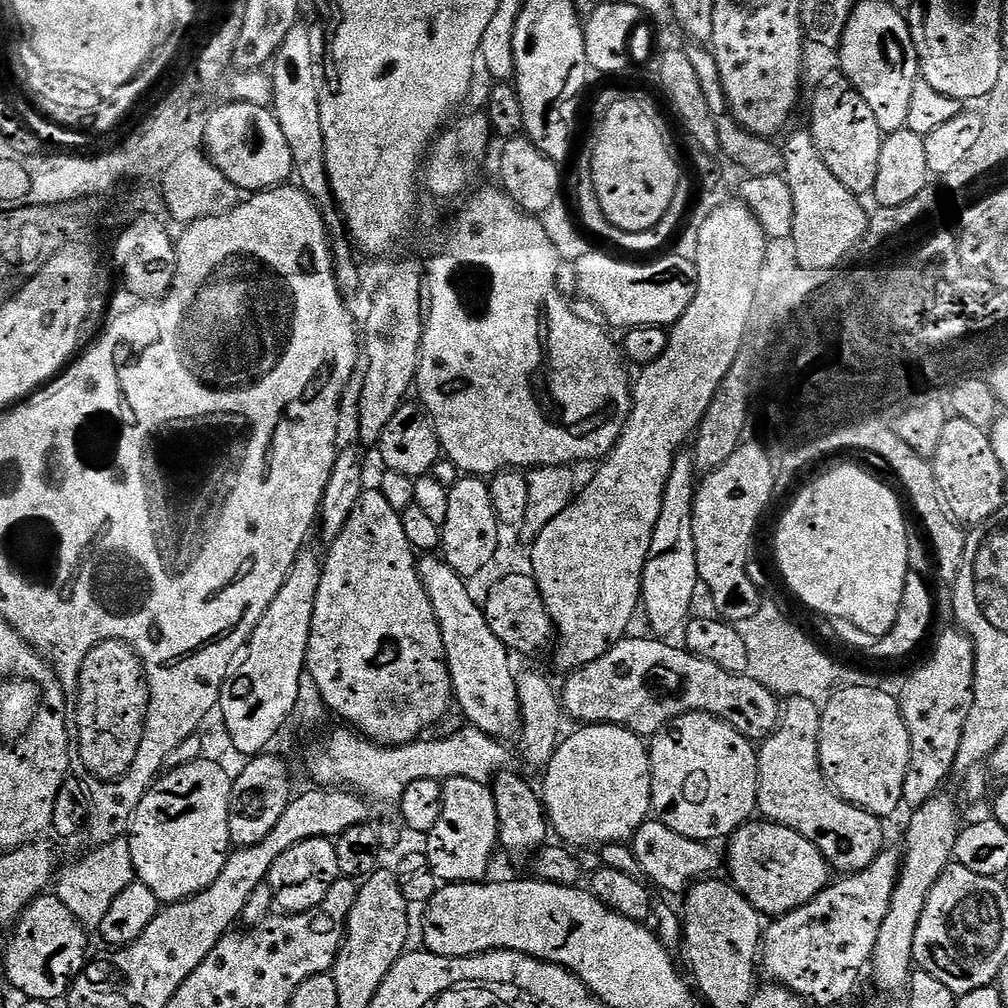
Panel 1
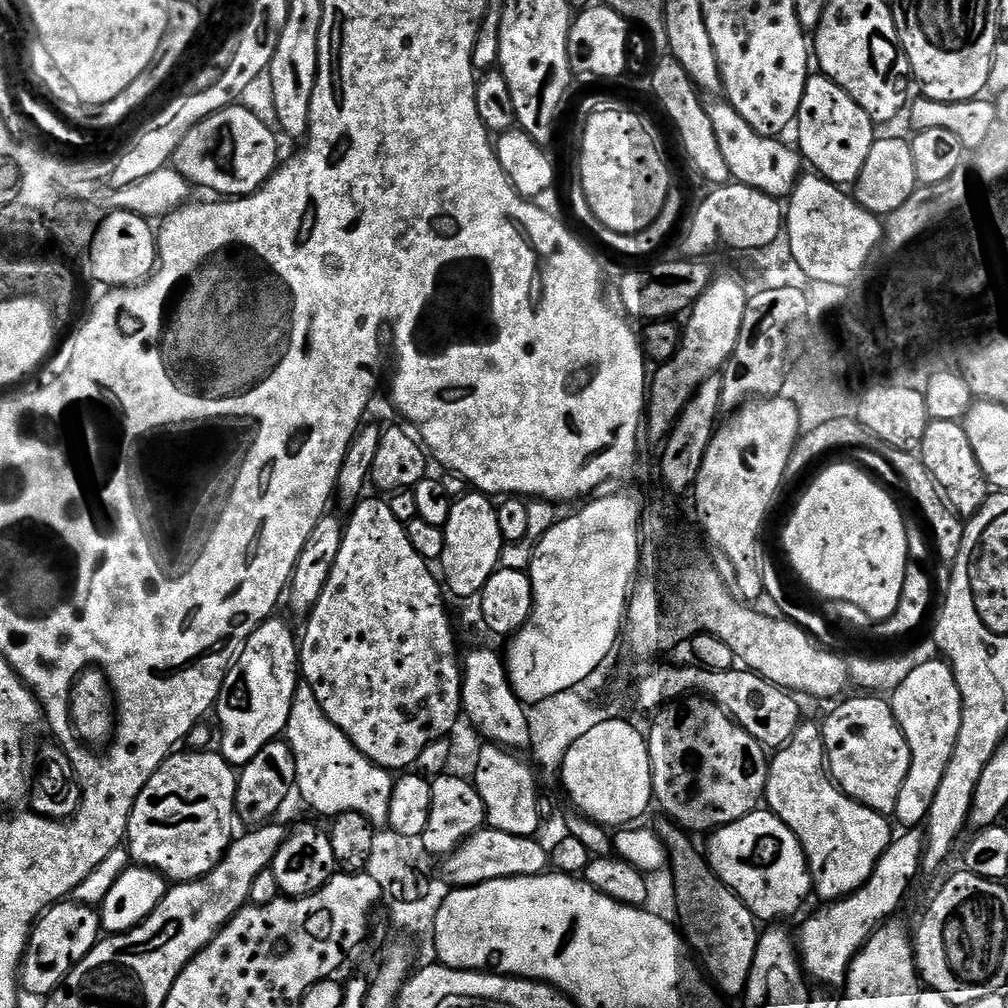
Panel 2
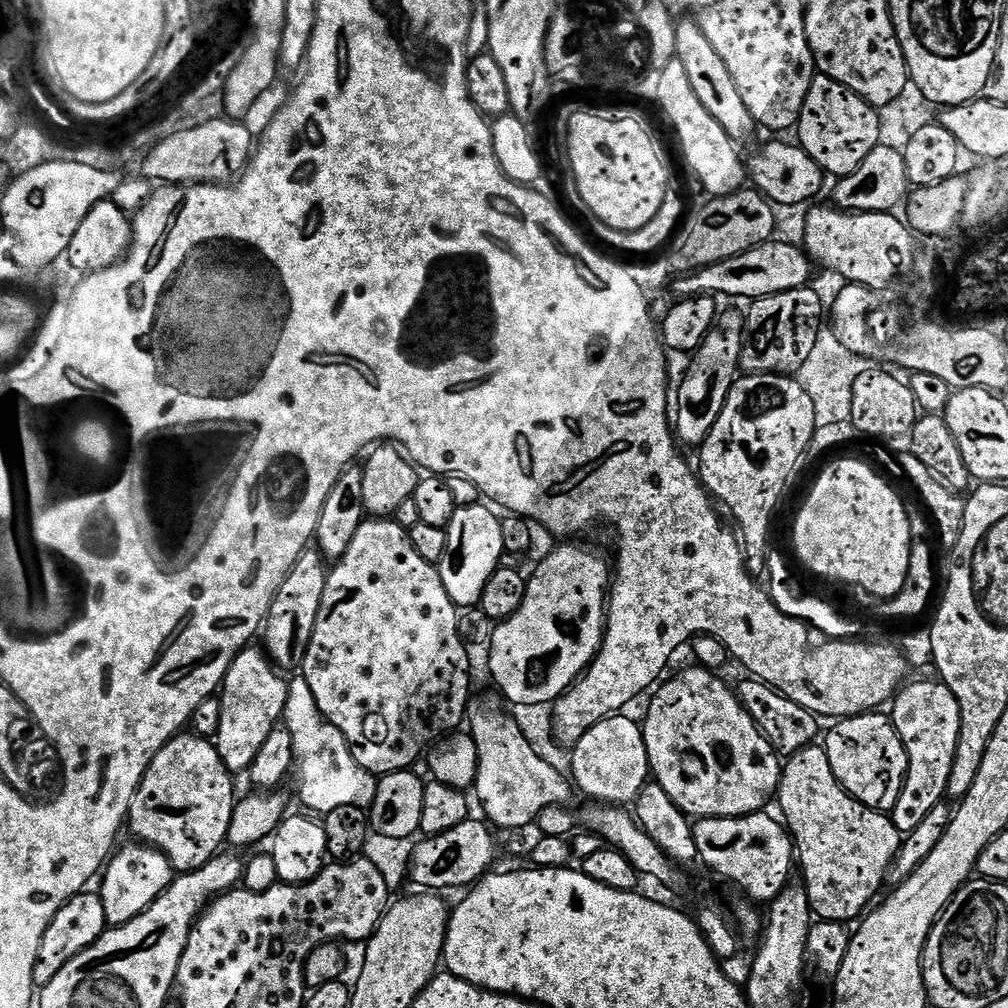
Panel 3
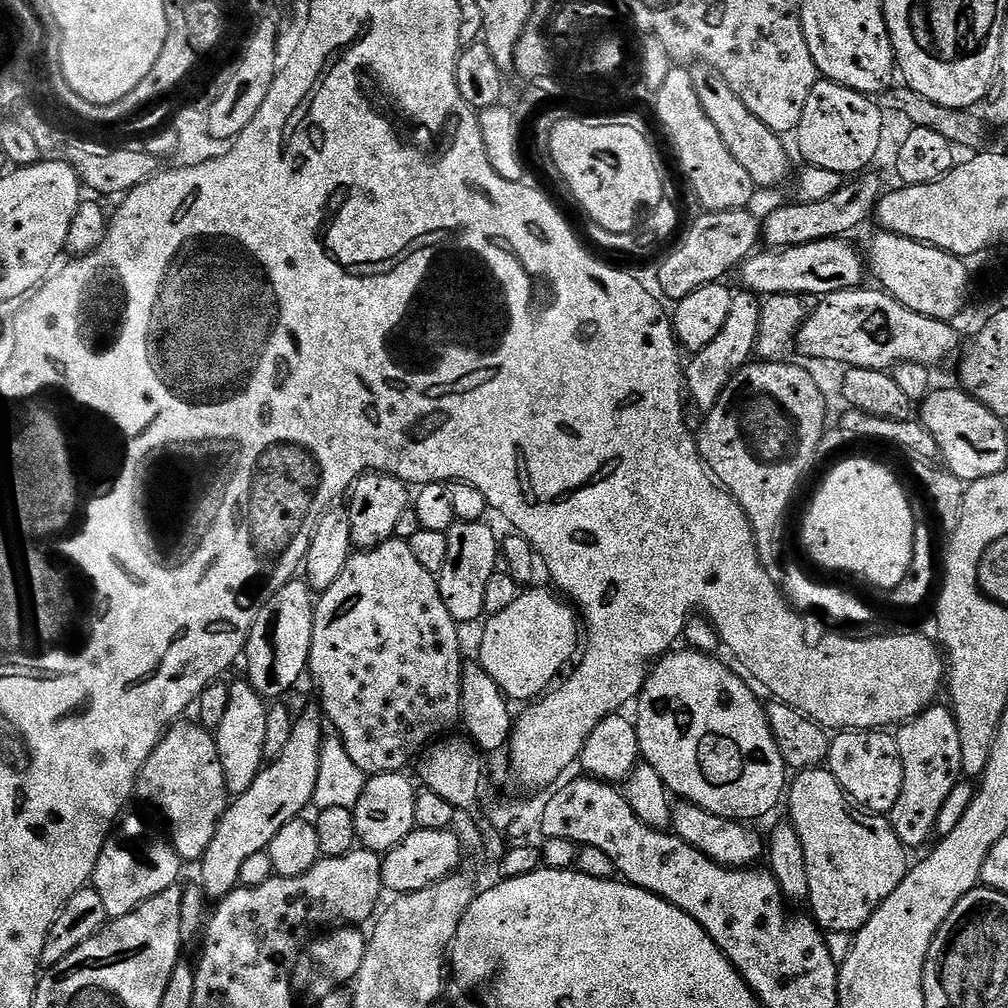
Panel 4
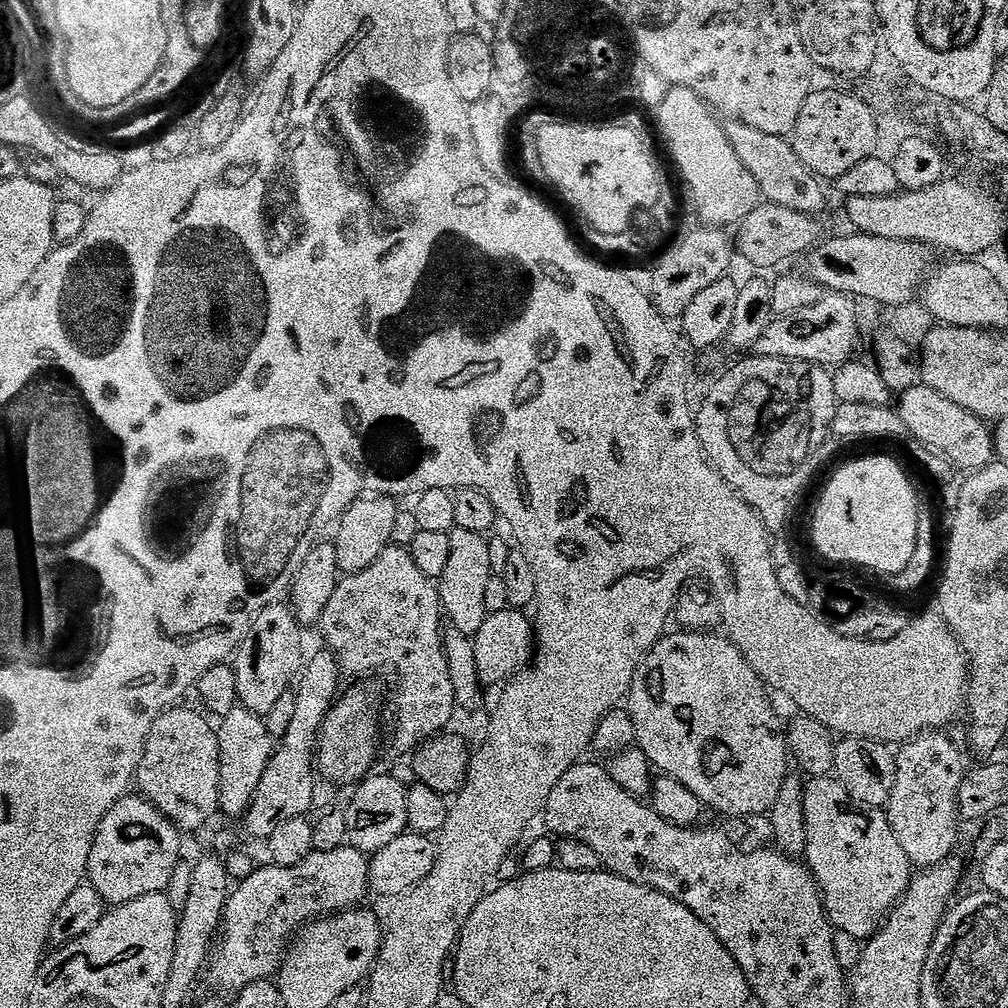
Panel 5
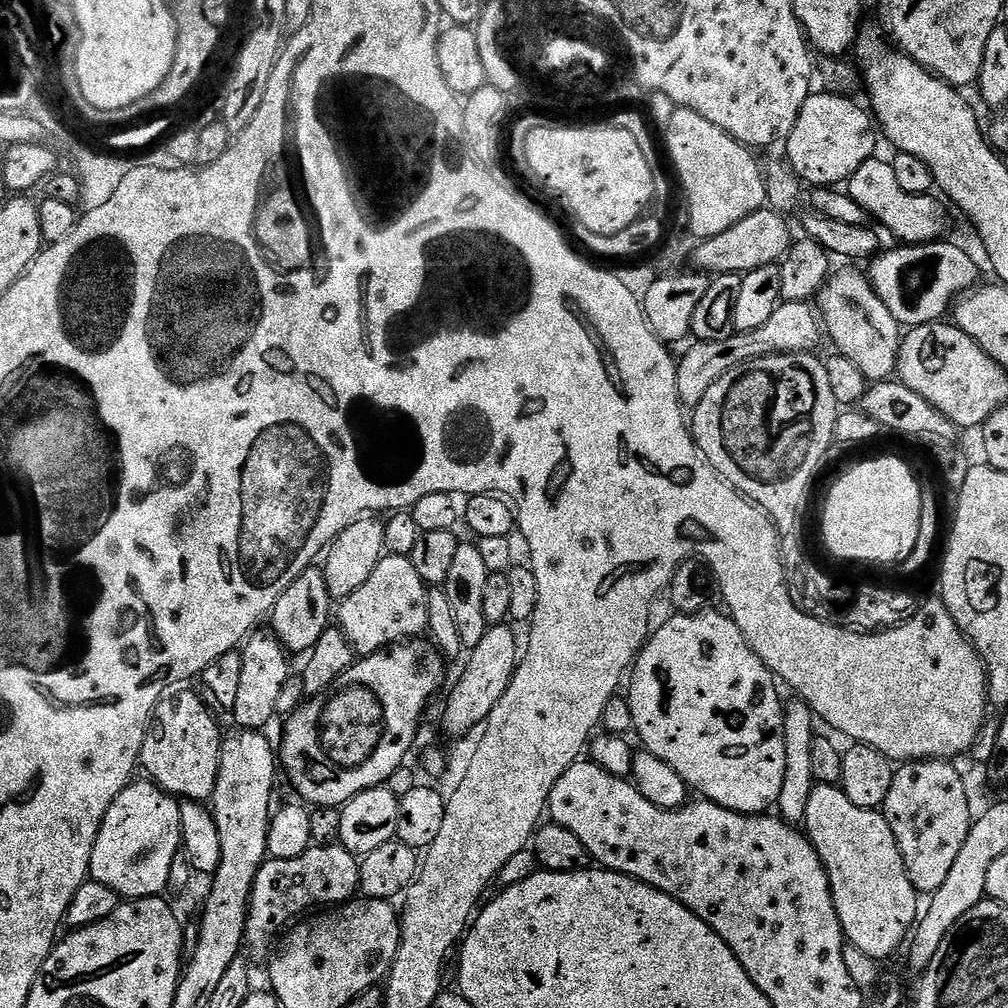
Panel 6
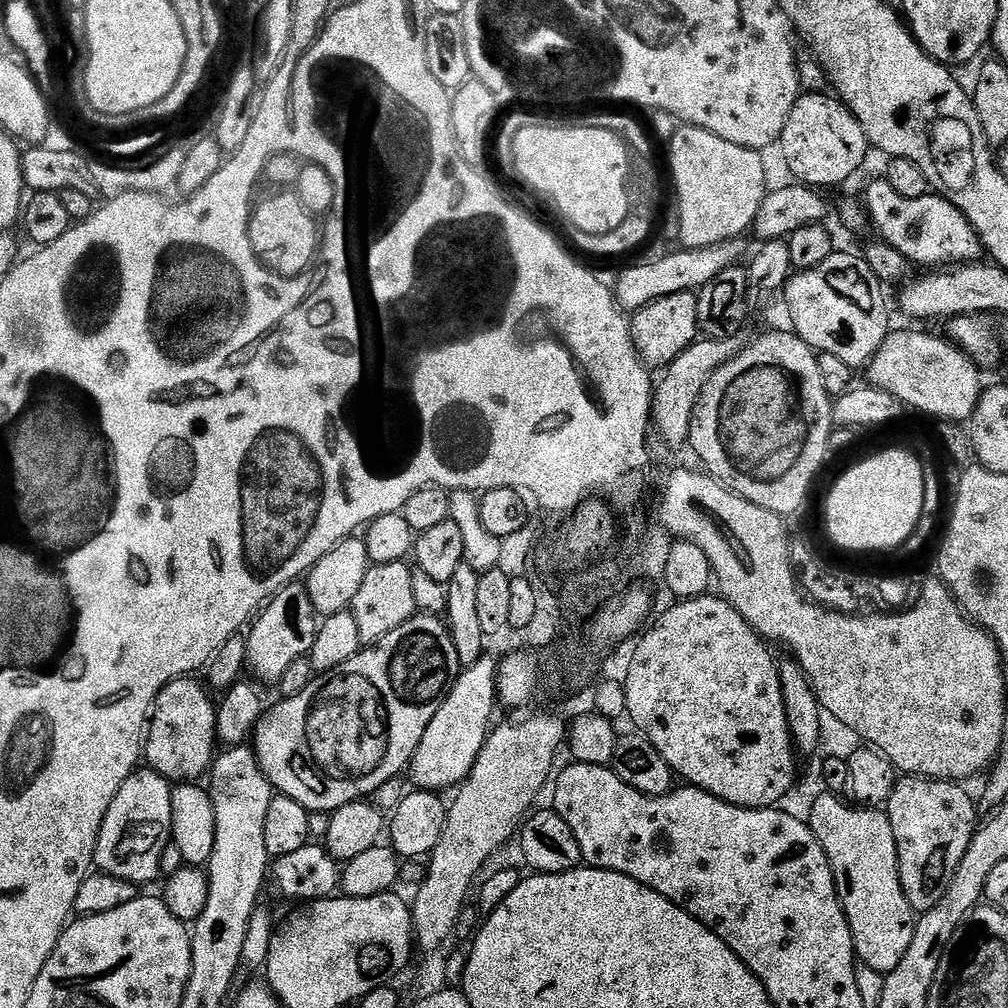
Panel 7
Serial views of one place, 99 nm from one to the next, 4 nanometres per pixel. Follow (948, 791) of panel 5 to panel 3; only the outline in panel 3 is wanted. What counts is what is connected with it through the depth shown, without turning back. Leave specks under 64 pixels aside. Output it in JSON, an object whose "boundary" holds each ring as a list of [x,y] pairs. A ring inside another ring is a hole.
{"boundary":[[[934,678],[907,683],[896,694],[891,708],[892,725],[906,746],[908,772],[902,794],[890,815],[900,833],[907,834],[914,831],[926,814],[945,799],[961,732],[961,710],[953,692],[943,681]]]}

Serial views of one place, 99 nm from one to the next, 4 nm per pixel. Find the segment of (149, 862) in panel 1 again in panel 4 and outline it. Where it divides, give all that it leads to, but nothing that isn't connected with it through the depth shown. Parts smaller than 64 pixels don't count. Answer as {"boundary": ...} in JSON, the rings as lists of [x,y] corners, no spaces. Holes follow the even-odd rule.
{"boundary":[[[184,723],[173,724],[158,742],[140,771],[135,795],[168,823],[167,839],[181,861],[196,862],[206,854],[206,846],[210,846],[210,838],[218,830],[218,822],[230,803],[230,793],[224,784],[215,735],[199,723]]]}

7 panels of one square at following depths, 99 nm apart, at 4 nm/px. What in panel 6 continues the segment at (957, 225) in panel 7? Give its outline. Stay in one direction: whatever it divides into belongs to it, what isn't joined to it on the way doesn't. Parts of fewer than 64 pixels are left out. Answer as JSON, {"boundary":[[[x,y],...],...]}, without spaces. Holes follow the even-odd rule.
{"boundary":[[[873,158],[862,162],[858,170],[854,170],[852,177],[846,181],[846,191],[858,206],[869,217],[877,220],[875,223],[881,229],[885,228],[892,236],[897,236],[901,245],[931,244],[939,241],[947,226],[948,220],[944,217],[944,208],[935,200],[935,195],[915,196],[906,194],[902,186],[898,186],[898,178],[894,178],[894,170],[887,159]]]}

